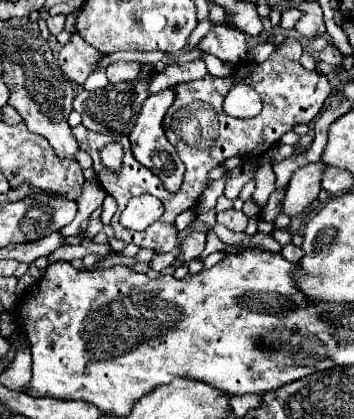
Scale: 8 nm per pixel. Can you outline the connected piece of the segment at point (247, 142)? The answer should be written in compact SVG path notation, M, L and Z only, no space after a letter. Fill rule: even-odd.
M289 37L265 63L245 63L233 77L221 79L221 77L213 77L207 73L203 79L179 83L173 87L175 101L163 117L163 129L165 129L165 137L177 149L179 157L185 163L183 185L177 193L171 193L171 191L167 193L161 179L157 179L157 175L153 175L149 169L141 167L141 163L137 163L133 159L131 143L127 135L122 135L121 140L121 137L93 133L93 131L85 129L83 125L73 127L71 131L79 143L79 149L87 151L93 159L93 169L97 173L99 183L117 201L117 211L111 219L115 239L121 239L125 243L133 243L137 247L153 249L155 253L173 251L179 245L179 237L177 237L179 231L175 227L175 217L179 213L195 207L197 197L207 189L209 171L213 167L221 165L223 161L227 161L231 157L261 157L269 147L273 147L281 139L283 133L291 131L295 125L311 123L311 119L323 109L325 99L331 95L331 83L327 81L325 75L319 75L317 71L303 69L299 63L301 53L303 53L301 43L293 37ZM235 83L245 83L259 93L259 97L263 101L261 115L257 115L253 119L235 119L235 117L225 115L223 99ZM113 141L118 141L123 146L123 163L115 173L111 173L101 163L101 157L99 157L99 151ZM143 193L149 193L149 195L155 195L157 199L161 199L165 211L145 231L129 231L119 223L119 215L131 197L143 195Z

